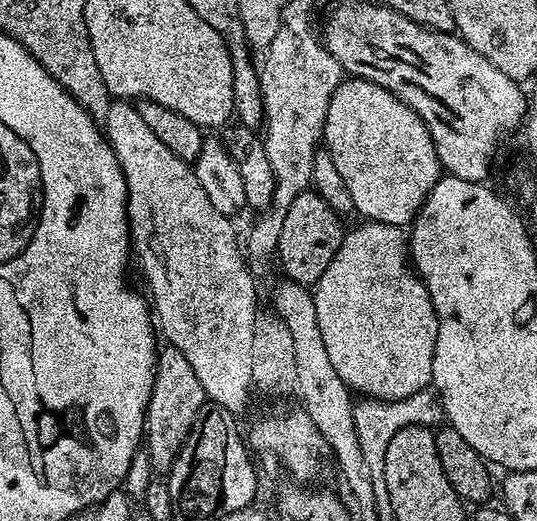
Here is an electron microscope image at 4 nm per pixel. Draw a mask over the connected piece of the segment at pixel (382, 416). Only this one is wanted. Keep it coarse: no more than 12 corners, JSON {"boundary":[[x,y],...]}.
{"boundary":[[432,391],[358,399],[353,417],[378,502],[389,499],[387,442],[412,424],[440,425]]}

